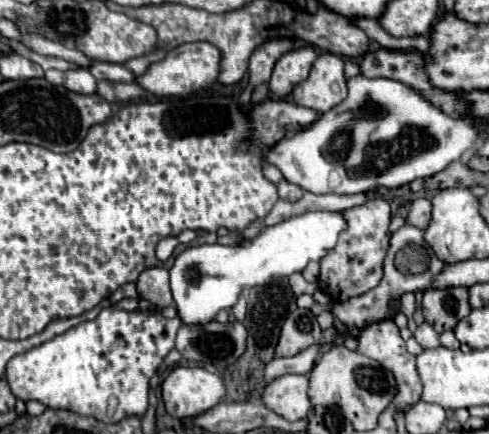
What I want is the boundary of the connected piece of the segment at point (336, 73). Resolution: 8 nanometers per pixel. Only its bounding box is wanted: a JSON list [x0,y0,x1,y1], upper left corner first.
[293,53,347,113]

